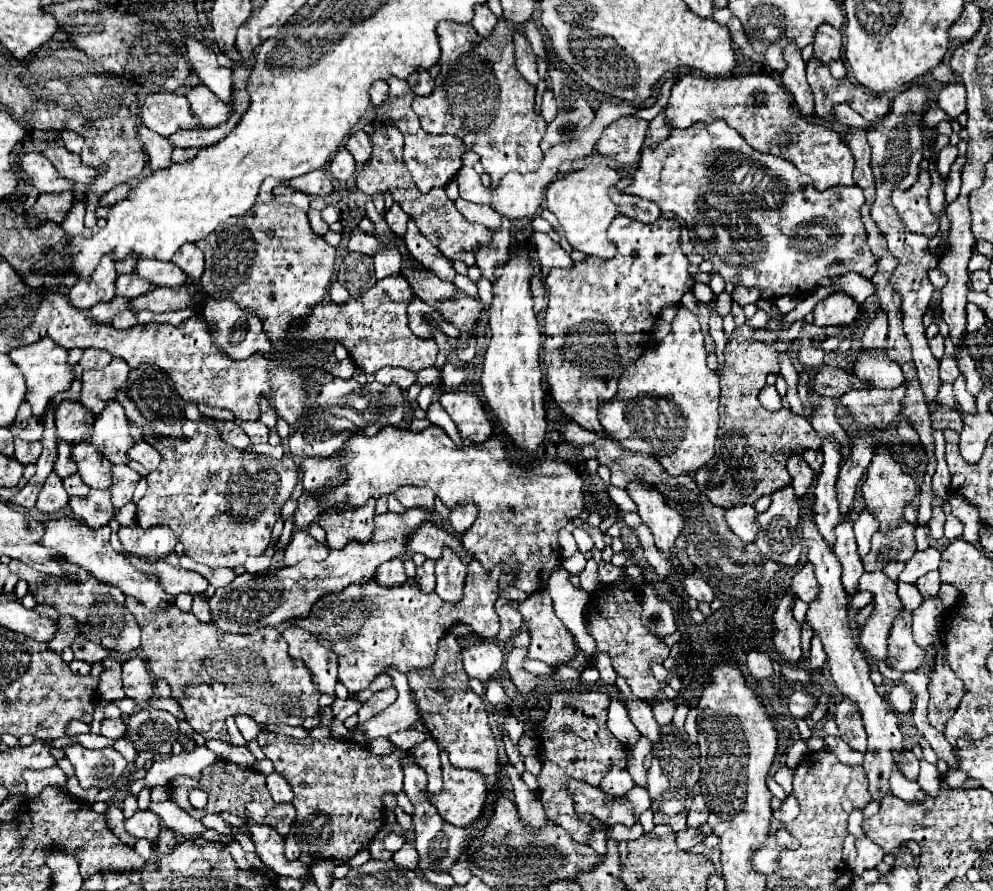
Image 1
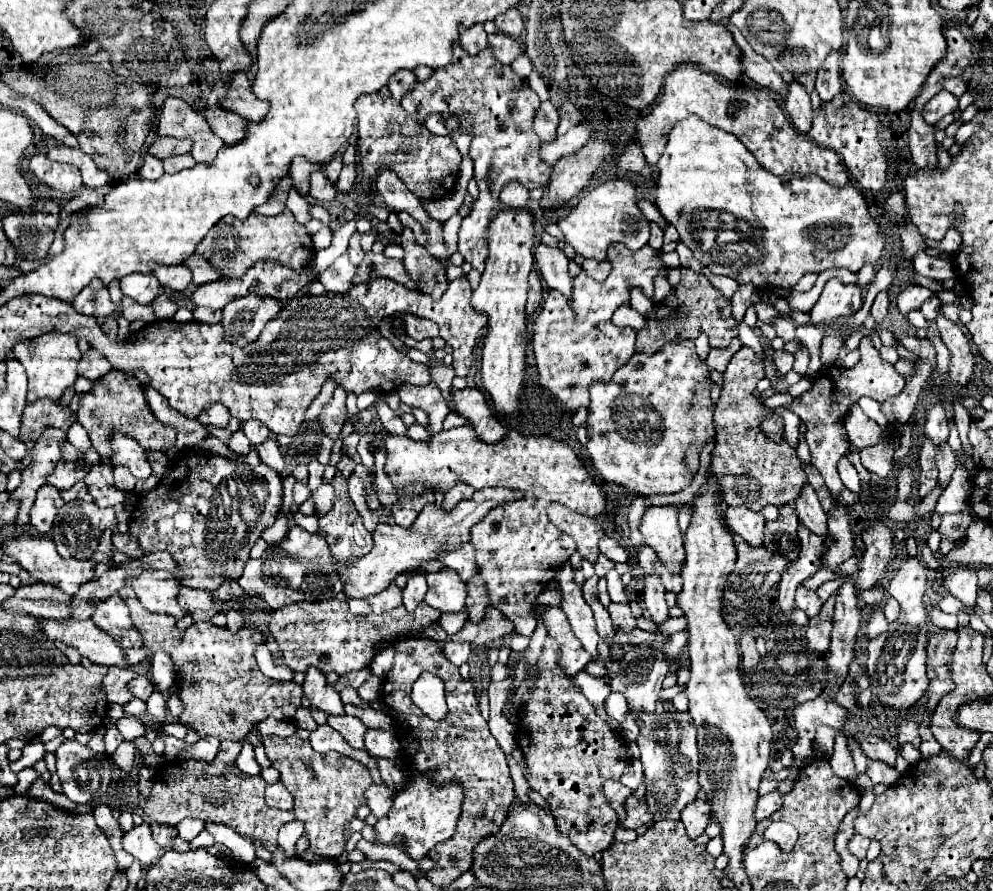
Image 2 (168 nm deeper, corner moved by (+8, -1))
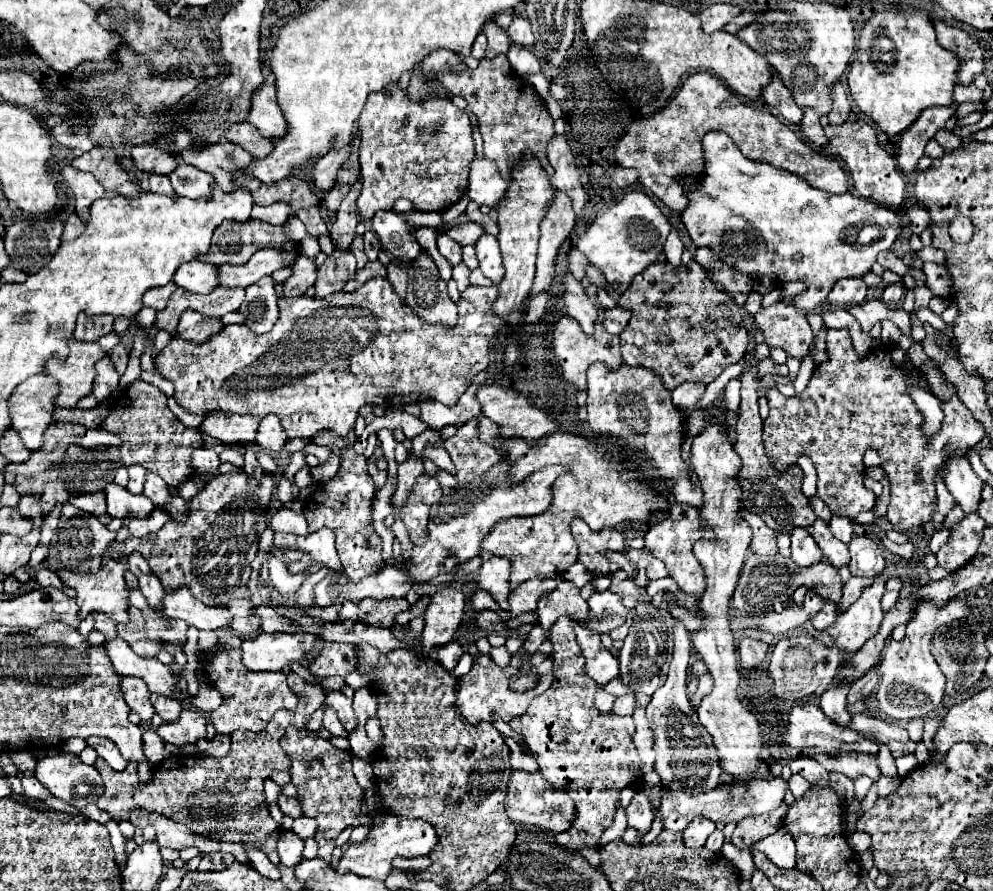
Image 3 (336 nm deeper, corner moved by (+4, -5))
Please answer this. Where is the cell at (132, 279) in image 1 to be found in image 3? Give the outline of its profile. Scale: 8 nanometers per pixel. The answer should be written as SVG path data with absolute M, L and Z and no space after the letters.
M169 282L167 286L157 286L157 288L151 288L147 290L147 294L143 294L143 306L149 306L149 308L155 308L155 310L163 310L167 306L167 300L171 296L171 292L175 290L177 286L173 282Z

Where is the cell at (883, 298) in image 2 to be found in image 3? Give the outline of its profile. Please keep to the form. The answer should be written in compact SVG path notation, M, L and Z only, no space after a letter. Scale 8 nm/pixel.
M889 284L889 286L885 286L883 296L881 296L881 302L883 304L889 304L889 306L895 306L901 300L903 290L905 290L903 284Z

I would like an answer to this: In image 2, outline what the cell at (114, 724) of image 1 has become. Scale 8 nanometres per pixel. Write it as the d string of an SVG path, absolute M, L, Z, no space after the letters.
M121 718L121 720L117 720L117 728L119 728L119 732L123 734L123 738L127 740L127 742L131 742L133 738L137 738L137 736L143 736L145 732L147 732L147 728L149 728L149 722L145 720L141 720L141 718Z

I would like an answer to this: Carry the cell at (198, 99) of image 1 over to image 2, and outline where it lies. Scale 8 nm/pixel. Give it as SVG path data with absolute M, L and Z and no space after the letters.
M207 108L203 116L207 118L211 130L219 134L219 138L223 138L227 144L237 144L245 136L247 122L235 112L229 112L225 108Z

